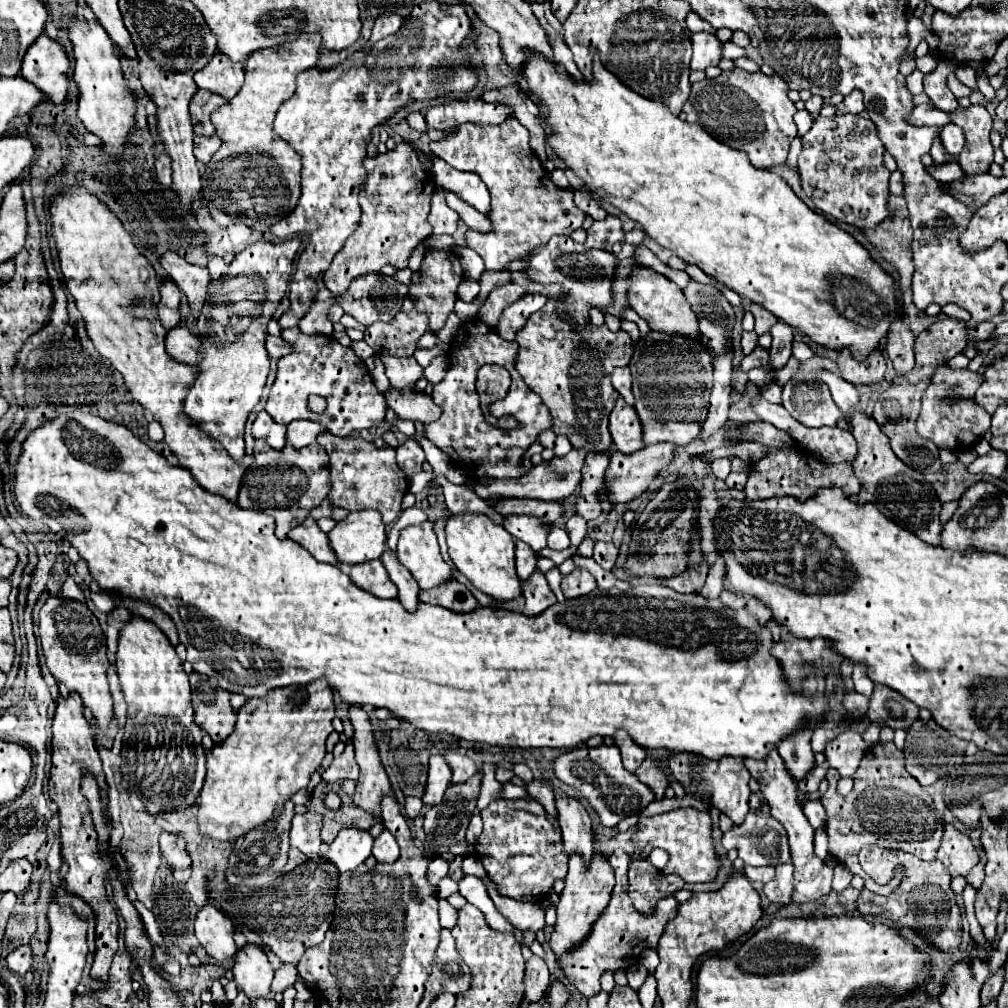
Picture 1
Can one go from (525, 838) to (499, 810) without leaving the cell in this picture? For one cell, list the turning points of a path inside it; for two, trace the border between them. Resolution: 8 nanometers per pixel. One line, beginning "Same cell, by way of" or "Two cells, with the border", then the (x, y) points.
Same cell, by way of (503, 810)

